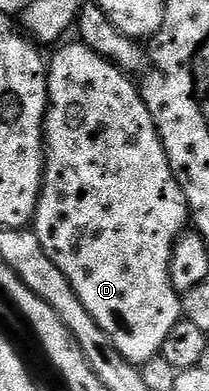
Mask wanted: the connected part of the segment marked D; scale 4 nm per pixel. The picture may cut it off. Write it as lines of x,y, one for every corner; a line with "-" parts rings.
82,42
75,44
64,43
56,47
52,56
49,56
49,67
47,70
47,118
43,122
43,146
45,149
45,163
43,166
43,189
37,202
37,210
33,221
33,231
37,238
41,238
41,246
49,258
53,258
53,266
69,278
77,298
81,298
81,306
93,314
93,322
109,334
109,342
121,350
121,354
129,362
142,366
149,362
154,356
160,355
165,346
165,338
173,326
183,314
180,293
175,291
171,281
171,250
175,247
179,237
184,235
186,226
189,224
189,209
187,199
173,174
169,164
169,158
165,154
165,146
159,137
159,131
155,125
155,119
149,114
149,106
145,106
143,93
137,87
130,75
122,72
117,66
113,66
101,54
89,50

